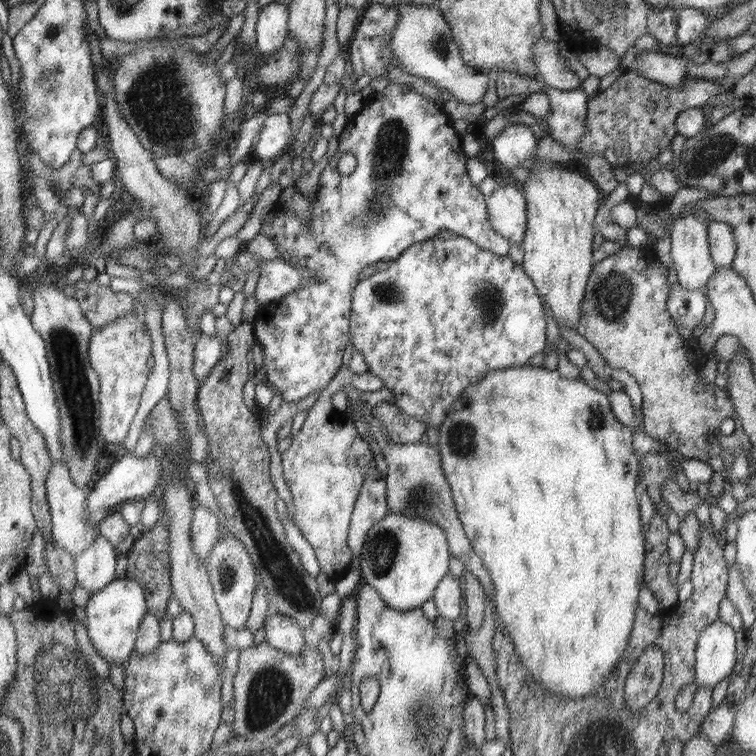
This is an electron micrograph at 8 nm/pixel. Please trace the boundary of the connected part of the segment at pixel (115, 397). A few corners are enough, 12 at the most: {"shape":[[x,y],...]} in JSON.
{"shape":[[136,310],[94,329],[100,434],[126,440],[152,337]]}

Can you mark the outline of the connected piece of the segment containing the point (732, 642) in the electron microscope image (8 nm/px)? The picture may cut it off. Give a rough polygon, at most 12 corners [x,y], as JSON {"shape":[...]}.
{"shape":[[716,620],[700,634],[695,679],[715,687],[737,664],[736,632]]}

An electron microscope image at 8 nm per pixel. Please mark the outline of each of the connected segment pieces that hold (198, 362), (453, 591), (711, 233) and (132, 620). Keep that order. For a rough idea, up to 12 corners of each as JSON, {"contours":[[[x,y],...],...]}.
{"contours":[[[220,333],[197,336],[192,373],[203,382],[218,364],[227,341]],[[458,577],[442,578],[433,598],[438,616],[456,623],[464,600]],[[727,222],[707,225],[711,260],[730,269],[736,237]],[[116,577],[88,599],[88,637],[108,663],[136,653],[148,613],[137,579]]]}

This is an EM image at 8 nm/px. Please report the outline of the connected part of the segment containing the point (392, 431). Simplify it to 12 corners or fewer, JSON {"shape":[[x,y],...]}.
{"shape":[[378,402],[373,414],[390,442],[418,443],[425,422],[392,402]]}

